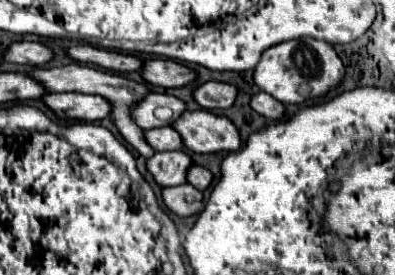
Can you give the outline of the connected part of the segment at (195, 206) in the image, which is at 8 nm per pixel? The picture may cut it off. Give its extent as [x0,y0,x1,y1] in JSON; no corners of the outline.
[163,183,203,217]

